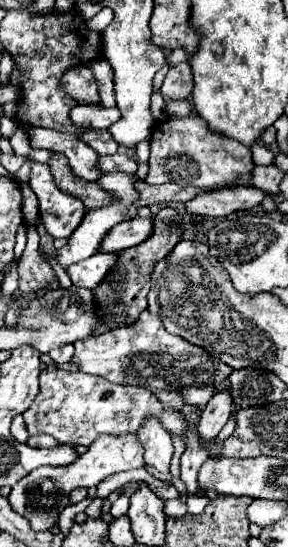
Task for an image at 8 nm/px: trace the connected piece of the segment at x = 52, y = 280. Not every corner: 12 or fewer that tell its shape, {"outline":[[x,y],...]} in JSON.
{"outline":[[27,234],[19,260],[23,294],[59,288],[53,268],[39,254],[39,236]]}

